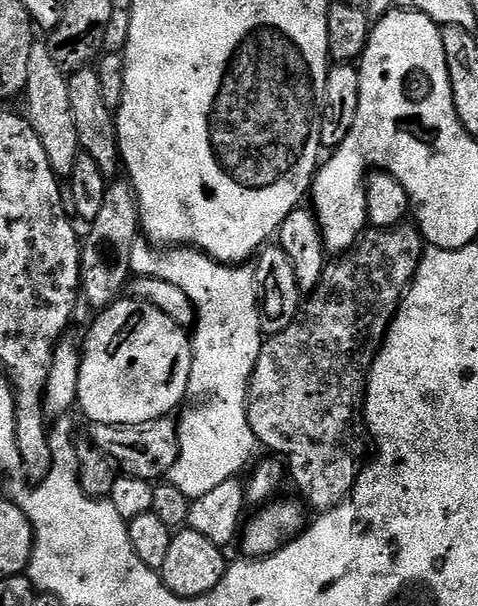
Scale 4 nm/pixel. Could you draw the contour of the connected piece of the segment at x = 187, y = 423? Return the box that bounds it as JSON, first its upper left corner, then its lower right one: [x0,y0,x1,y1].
[133,238,263,498]

